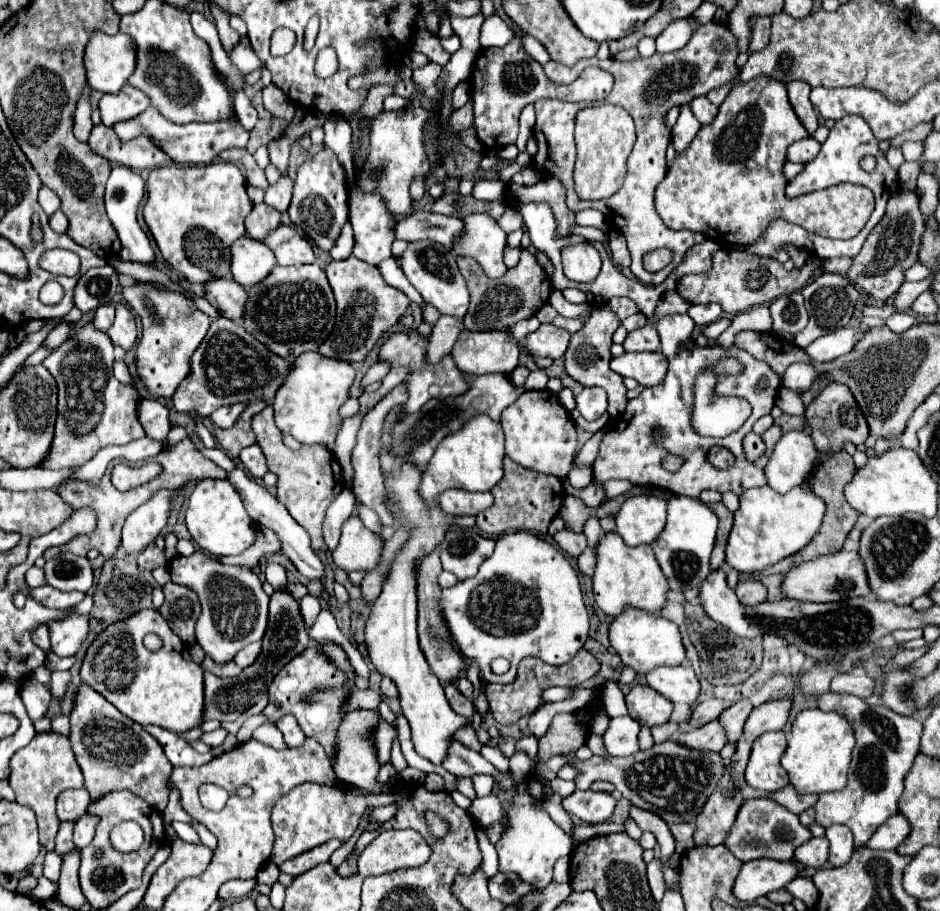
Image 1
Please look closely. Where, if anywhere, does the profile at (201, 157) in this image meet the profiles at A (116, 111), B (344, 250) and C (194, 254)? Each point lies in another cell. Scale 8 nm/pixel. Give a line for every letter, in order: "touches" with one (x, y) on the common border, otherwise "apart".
A: touches (132, 117)
B: apart
C: touches (194, 164)

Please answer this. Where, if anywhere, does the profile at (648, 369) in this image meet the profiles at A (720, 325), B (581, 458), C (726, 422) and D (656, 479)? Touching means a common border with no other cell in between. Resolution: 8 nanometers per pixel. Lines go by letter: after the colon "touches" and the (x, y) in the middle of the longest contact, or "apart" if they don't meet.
A: apart
B: apart
C: apart
D: touches (666, 371)

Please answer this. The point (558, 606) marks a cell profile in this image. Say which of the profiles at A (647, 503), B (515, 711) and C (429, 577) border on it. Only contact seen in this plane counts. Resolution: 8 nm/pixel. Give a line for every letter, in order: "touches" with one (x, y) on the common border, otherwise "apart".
A: apart
B: touches (540, 660)
C: touches (447, 626)

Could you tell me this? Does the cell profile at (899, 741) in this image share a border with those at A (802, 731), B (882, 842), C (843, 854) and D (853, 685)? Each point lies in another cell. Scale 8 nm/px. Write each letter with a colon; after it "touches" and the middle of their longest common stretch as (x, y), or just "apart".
A: touches (852, 749)
B: touches (880, 825)
C: touches (848, 828)
D: touches (847, 693)

